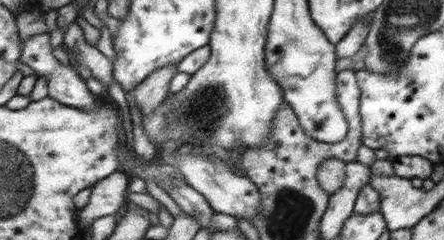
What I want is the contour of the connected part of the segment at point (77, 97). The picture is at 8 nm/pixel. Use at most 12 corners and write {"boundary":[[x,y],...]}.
{"boundary":[[49,34],[25,39],[28,73],[47,77],[48,97],[98,108],[75,63],[53,55]]}

